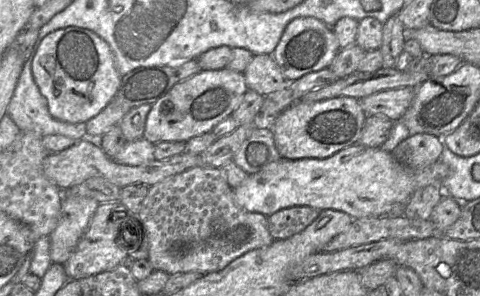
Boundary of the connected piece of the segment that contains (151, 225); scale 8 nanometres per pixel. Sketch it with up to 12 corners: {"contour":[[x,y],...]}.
{"contour":[[217,167],[150,186],[138,219],[169,275],[275,240]]}

